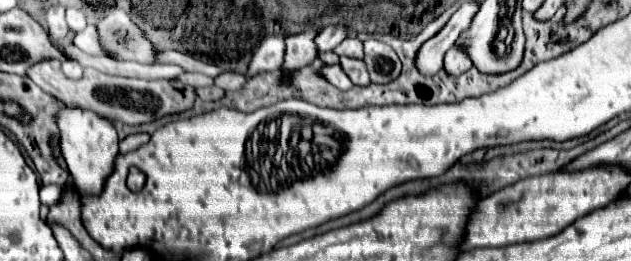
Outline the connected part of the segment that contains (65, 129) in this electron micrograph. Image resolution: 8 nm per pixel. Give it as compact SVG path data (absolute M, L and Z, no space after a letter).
M69 105L59 113L59 129L61 129L61 153L67 161L69 175L73 179L73 189L79 195L99 195L107 177L115 169L115 157L119 153L119 139L115 127L101 115Z

